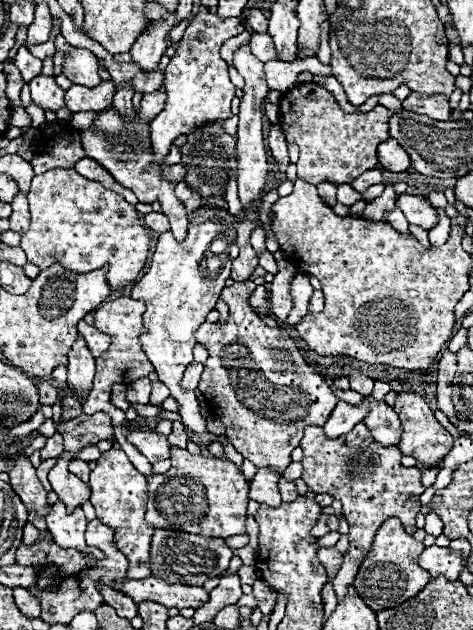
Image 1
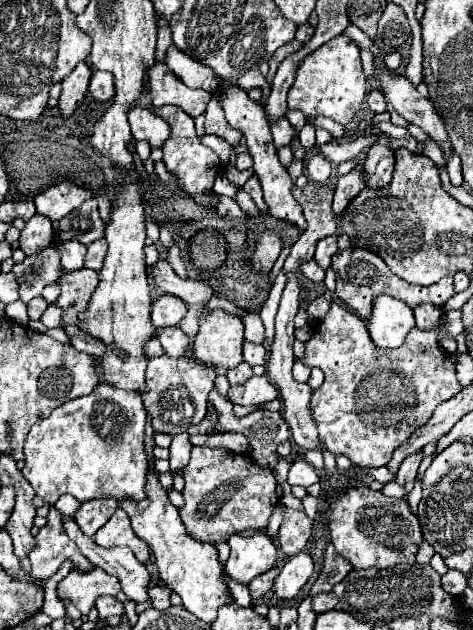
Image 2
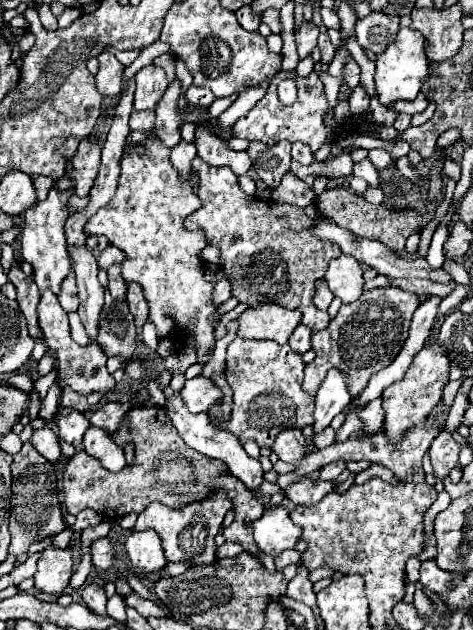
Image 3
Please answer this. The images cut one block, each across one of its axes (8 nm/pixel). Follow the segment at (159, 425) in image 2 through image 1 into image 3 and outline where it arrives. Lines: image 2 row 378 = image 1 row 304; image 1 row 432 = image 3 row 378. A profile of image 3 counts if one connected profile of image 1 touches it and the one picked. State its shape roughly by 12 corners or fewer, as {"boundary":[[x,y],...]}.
{"boundary":[[210,378],[186,380],[182,398],[192,414],[210,412],[222,390]]}

